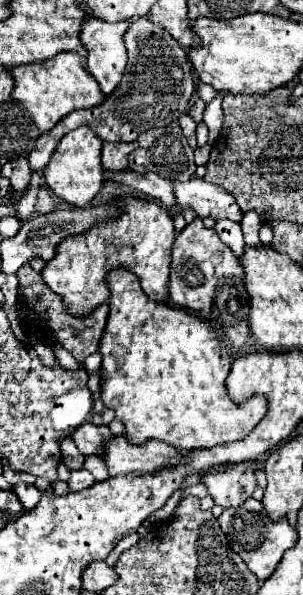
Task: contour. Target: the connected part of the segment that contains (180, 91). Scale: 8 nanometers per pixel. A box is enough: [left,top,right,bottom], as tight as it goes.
[29,17,195,171]

